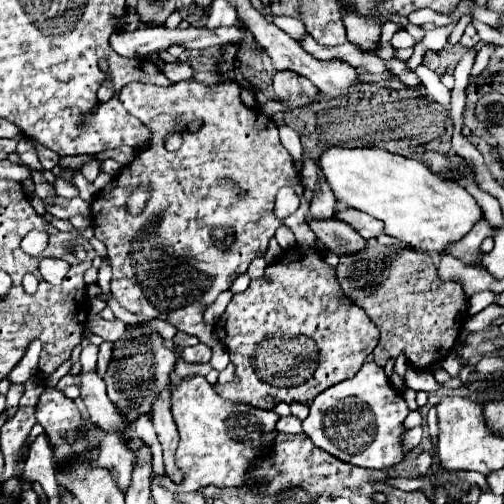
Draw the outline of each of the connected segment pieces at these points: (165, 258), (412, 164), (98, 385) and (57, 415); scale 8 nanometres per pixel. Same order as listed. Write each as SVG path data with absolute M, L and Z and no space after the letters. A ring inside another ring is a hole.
M193 79L179 81L169 87L157 87L147 83L129 83L121 89L119 99L123 107L141 119L151 131L149 147L141 149L135 159L123 167L111 183L97 193L91 203L91 219L95 237L107 247L111 261L111 293L119 305L131 313L139 313L147 319L163 319L183 333L197 335L201 343L213 347L219 339L213 335L213 327L203 323L203 311L217 299L219 293L227 291L231 281L245 273L255 257L263 257L275 229L283 223L273 215L275 195L281 187L289 185L297 191L301 205L297 213L287 217L285 225L293 231L297 245L315 247L315 233L311 231L305 215L309 213L309 203L303 197L303 185L295 171L293 157L279 141L277 125L255 109L243 105L241 87L235 81L223 81L215 85L201 85ZM201 121L197 131L189 131L189 123ZM179 127L183 145L179 151L165 149L165 137ZM219 179L233 179L239 183L239 191L233 185L221 185ZM135 189L149 189L151 197L143 211L131 215L127 211L127 201Z
M377 145L355 147L355 149L329 147L321 153L317 165L319 165L319 173L325 177L325 181L329 183L329 187L339 203L345 203L353 209L365 211L371 217L381 219L385 223L385 233L401 239L407 247L441 253L447 247L447 243L459 241L465 233L471 231L471 225L475 225L475 221L479 221L479 217L483 217L483 211L477 205L477 201L461 185L455 185L453 181L447 181L445 177L431 173L417 159L409 159L409 157L391 153Z
M79 373L79 389L81 389L81 399L87 405L89 419L95 421L103 431L115 429L119 425L119 413L111 399L105 393L105 383L97 373Z
M55 387L43 389L35 407L35 417L37 423L45 427L45 433L55 449L65 443L75 443L75 429L83 425L77 405Z

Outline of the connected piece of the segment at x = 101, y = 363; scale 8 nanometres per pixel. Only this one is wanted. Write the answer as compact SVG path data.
M107 341L101 343L101 345L99 345L99 361L97 361L97 373L99 373L101 377L105 377L105 373L107 373L111 355L113 355L113 343L107 343Z

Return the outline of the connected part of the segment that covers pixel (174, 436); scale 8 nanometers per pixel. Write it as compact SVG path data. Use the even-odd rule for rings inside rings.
M165 387L163 391L159 391L155 395L155 431L159 435L159 443L163 447L163 457L165 457L165 471L167 475L179 483L183 473L179 473L179 469L175 467L175 461L173 461L173 455L175 455L175 449L177 449L177 443L179 443L179 433L175 429L175 421L171 417L171 401L169 401L169 395L171 395L173 387Z

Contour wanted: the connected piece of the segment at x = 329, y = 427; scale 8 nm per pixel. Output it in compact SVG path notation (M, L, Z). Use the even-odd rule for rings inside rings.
M365 361L353 379L331 385L313 399L311 411L303 421L303 433L315 443L315 447L331 453L345 463L369 469L387 469L399 463L407 451L421 442L423 429L403 427L407 413L409 409L405 399L397 389L393 389L385 371L375 361ZM367 411L371 413L369 427ZM402 435L404 442L401 440Z

